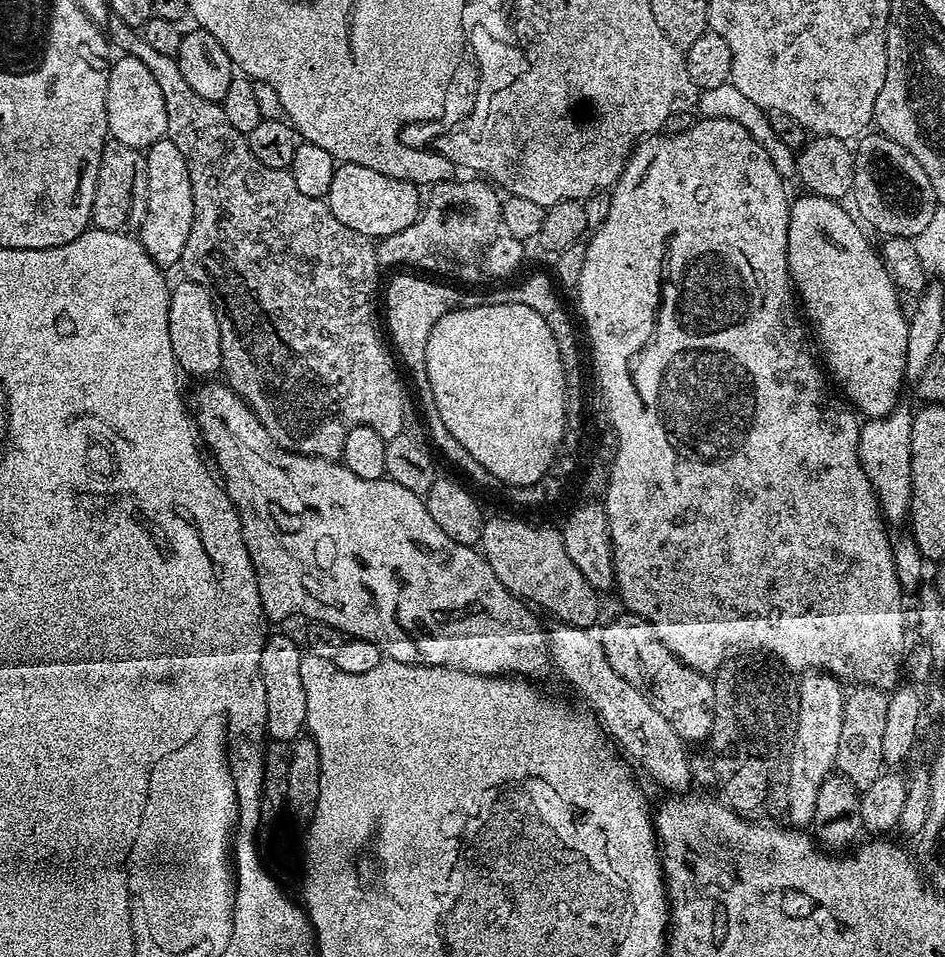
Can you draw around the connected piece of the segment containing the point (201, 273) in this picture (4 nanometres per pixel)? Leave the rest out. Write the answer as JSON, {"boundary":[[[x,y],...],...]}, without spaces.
{"boundary":[[[109,15],[106,25],[106,35],[113,45],[121,49],[121,53],[138,58],[150,74],[154,74],[154,82],[162,89],[162,98],[166,102],[168,111],[167,139],[182,150],[186,158],[186,166],[190,174],[190,190],[194,198],[194,222],[190,222],[190,238],[186,238],[186,246],[180,255],[179,267],[184,268],[183,275],[187,279],[198,282],[210,290],[210,298],[214,302],[214,310],[218,314],[218,334],[222,334],[222,369],[223,379],[228,387],[233,388],[240,397],[254,410],[254,414],[266,426],[266,434],[291,452],[303,456],[317,456],[323,460],[336,460],[343,453],[346,434],[354,430],[354,426],[370,426],[370,430],[378,430],[378,434],[387,442],[394,438],[404,427],[404,384],[400,381],[401,369],[398,367],[397,357],[386,339],[385,329],[382,327],[382,312],[378,307],[378,297],[382,292],[382,269],[376,257],[376,244],[369,237],[358,234],[358,230],[350,230],[334,218],[327,199],[306,198],[302,190],[294,182],[291,171],[283,168],[274,170],[270,166],[262,166],[254,154],[250,154],[248,137],[243,132],[234,130],[224,113],[223,103],[201,98],[194,89],[182,78],[182,70],[178,66],[175,56],[167,56],[159,50],[153,50],[146,38],[137,29],[122,22],[122,18]]]}

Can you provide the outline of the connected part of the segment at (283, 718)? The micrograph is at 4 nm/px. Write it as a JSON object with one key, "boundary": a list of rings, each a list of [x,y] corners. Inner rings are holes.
{"boundary":[[[269,635],[262,646],[260,673],[262,686],[266,686],[266,736],[269,741],[298,740],[308,723],[306,690],[302,687],[302,674],[300,673],[302,648],[297,641],[296,644],[288,636]]]}

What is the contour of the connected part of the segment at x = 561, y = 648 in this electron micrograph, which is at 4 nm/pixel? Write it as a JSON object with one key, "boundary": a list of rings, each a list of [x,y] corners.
{"boundary":[[[553,623],[546,632],[549,663],[558,670],[559,674],[580,694],[585,702],[594,710],[595,715],[605,730],[605,733],[632,758],[638,758],[641,766],[649,776],[660,786],[674,794],[685,793],[689,788],[692,772],[688,754],[685,750],[685,741],[681,739],[670,722],[659,714],[646,698],[642,697],[634,686],[622,678],[620,674],[606,660],[605,651],[602,650],[599,635],[591,629],[572,627],[569,624]]]}

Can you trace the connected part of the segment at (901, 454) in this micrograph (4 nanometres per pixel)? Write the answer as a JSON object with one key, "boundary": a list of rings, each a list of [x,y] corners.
{"boundary":[[[904,406],[897,407],[888,416],[868,418],[860,426],[860,461],[876,492],[876,501],[885,521],[904,520],[912,501],[910,482],[910,430],[913,413]]]}

